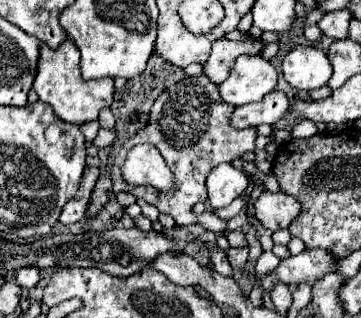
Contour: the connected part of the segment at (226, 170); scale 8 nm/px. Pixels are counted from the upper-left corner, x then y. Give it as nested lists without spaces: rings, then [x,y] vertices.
[[[221,164],[211,170],[207,176],[207,192],[209,204],[217,208],[229,206],[249,184],[249,178],[243,170],[235,168],[233,164]]]

